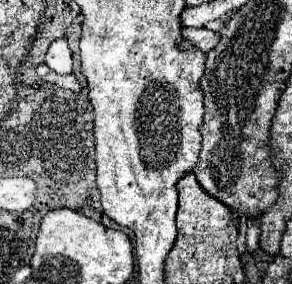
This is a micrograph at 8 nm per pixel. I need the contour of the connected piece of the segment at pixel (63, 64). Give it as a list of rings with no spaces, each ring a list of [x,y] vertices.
[[[65,38],[55,40],[55,42],[49,46],[47,56],[45,56],[45,64],[47,64],[51,70],[55,70],[57,74],[69,74],[69,72],[71,72],[73,58],[71,58],[71,50],[69,50]]]

